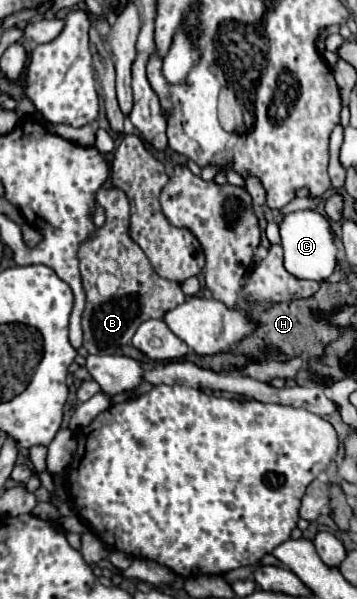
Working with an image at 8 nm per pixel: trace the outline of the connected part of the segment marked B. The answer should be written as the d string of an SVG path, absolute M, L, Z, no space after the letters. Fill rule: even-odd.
M98 189L96 201L106 209L106 223L94 231L94 235L84 241L78 249L80 273L86 291L86 309L82 313L82 331L84 331L84 347L92 355L112 355L120 345L128 345L134 337L136 329L148 319L162 319L168 309L186 301L178 283L162 279L152 269L148 257L132 241L128 233L130 221L130 205L124 191ZM100 273L112 273L120 279L120 289L112 297L102 297L96 289L96 279Z

